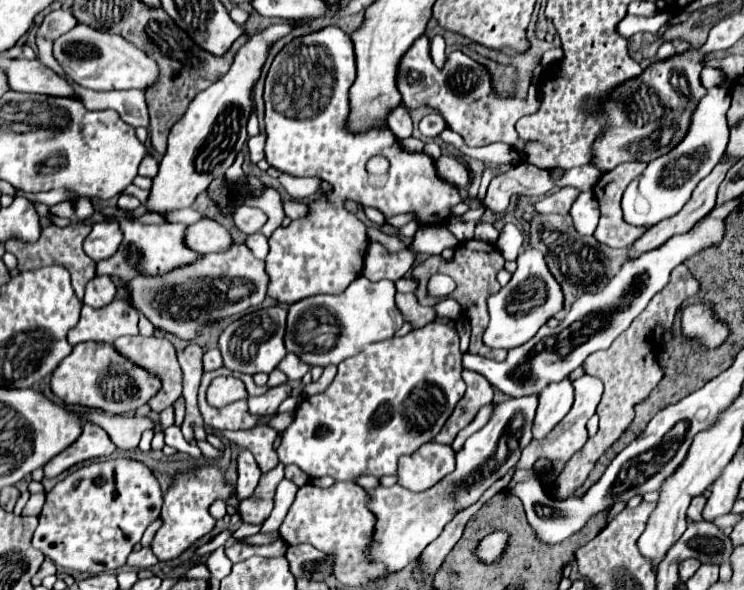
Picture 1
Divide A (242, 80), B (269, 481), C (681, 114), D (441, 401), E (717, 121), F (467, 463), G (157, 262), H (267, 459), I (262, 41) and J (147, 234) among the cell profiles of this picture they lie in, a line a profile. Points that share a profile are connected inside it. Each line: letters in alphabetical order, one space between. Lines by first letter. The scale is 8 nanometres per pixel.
A I
B
C
D
E
F
G J
H

